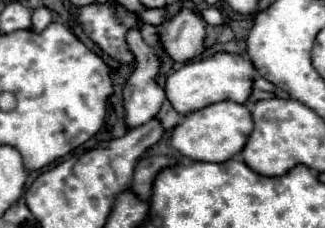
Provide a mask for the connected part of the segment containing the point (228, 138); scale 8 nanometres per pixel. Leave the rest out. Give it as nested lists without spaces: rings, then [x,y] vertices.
[[[220,101],[186,115],[172,131],[172,147],[194,161],[222,163],[226,159],[232,159],[238,151],[242,151],[252,129],[254,123],[246,105],[234,101]]]

